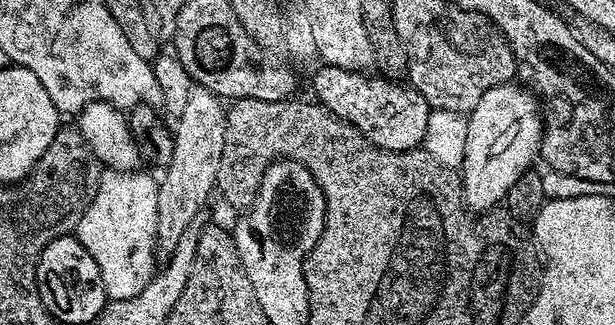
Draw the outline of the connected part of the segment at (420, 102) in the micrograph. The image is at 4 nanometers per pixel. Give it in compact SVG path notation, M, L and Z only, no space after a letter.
M332 64L319 66L316 70L314 99L328 112L365 134L369 142L385 150L420 147L426 138L426 127L432 112L431 105L410 83L388 79L382 74L341 70Z

